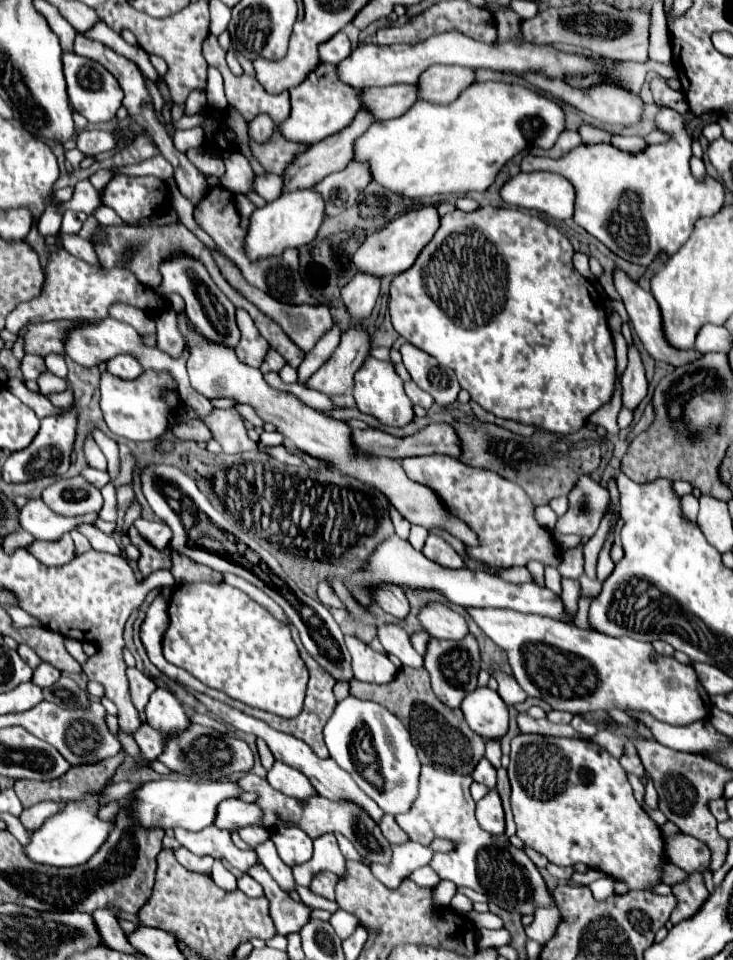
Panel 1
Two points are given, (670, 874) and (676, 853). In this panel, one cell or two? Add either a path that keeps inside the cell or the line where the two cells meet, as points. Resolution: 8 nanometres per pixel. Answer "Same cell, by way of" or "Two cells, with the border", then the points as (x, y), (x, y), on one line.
Two cells, with the border (667, 861), (669, 863), (672, 863), (673, 865), (676, 865), (677, 867), (680, 867), (681, 869), (683, 869), (684, 872), (687, 872), (688, 874)

